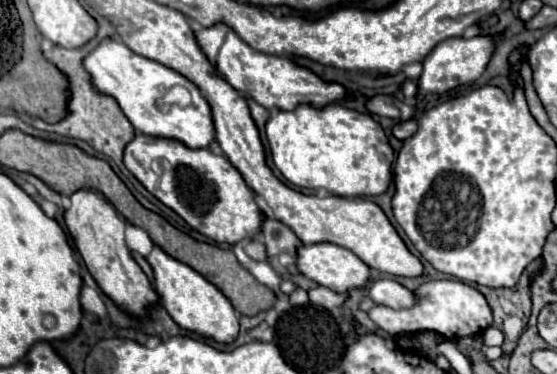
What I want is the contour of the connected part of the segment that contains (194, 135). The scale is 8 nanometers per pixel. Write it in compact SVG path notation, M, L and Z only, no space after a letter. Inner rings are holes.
M104 40L94 52L90 52L90 56L84 60L84 66L90 72L96 90L102 94L114 96L138 132L150 134L156 138L178 140L192 150L210 148L210 144L216 140L210 104L206 102L206 98L202 96L198 86L194 86L194 82L190 82L182 74L178 74L178 72L174 72L174 70L170 70L154 60L148 60L144 56L134 54L120 40ZM176 84L182 84L190 90L192 106L188 106L184 110L180 110L178 106L170 106L168 112L162 112L158 108L158 102Z

